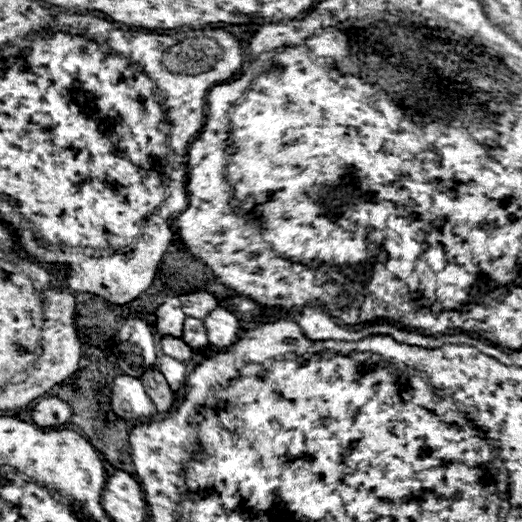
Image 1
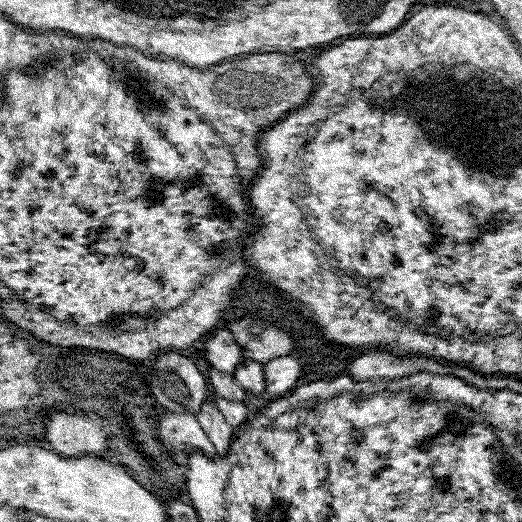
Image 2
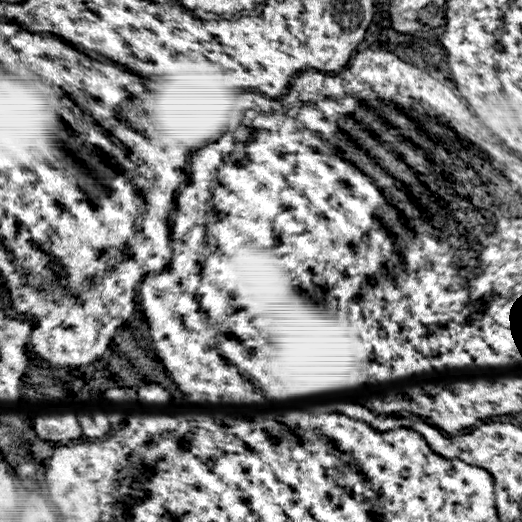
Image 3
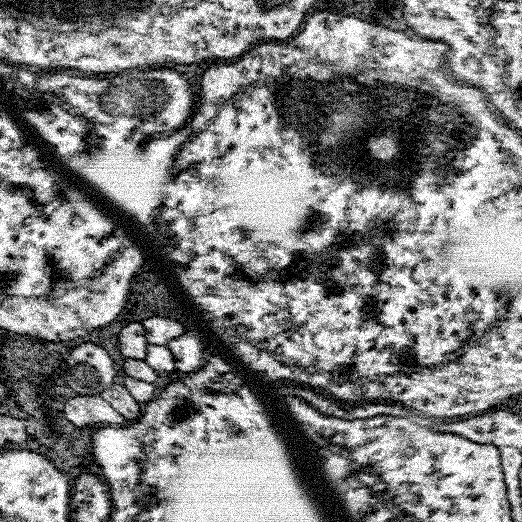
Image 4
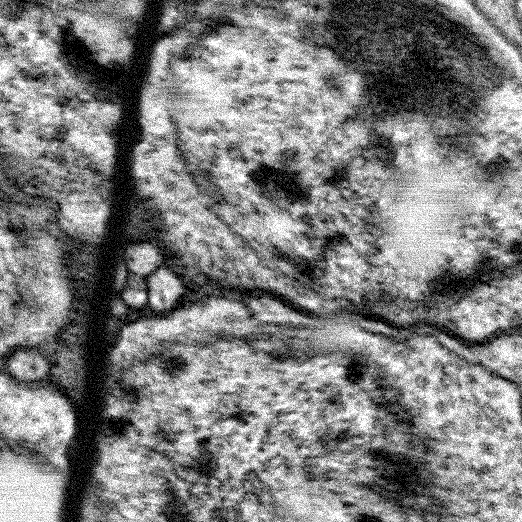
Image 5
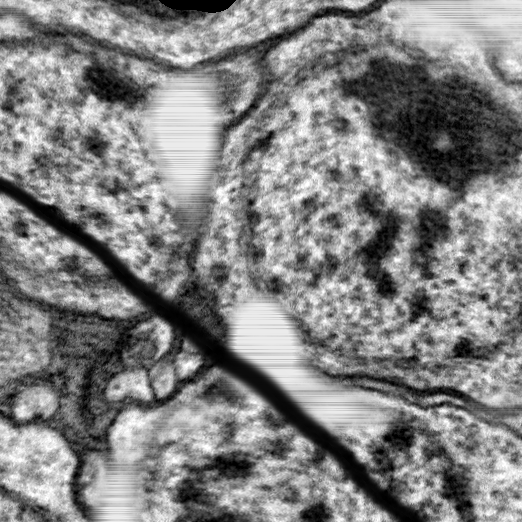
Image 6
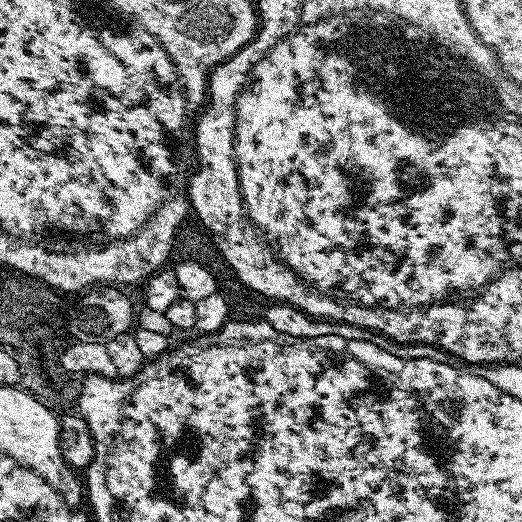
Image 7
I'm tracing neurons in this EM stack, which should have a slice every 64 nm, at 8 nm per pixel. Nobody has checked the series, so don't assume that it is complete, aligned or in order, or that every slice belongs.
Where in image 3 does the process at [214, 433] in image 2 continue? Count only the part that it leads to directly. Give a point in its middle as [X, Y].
[95, 424]

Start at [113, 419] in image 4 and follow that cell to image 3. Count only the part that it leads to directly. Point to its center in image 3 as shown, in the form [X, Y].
[57, 422]

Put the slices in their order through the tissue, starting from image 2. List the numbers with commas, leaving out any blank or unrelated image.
2, 7, 6, 4, 1, 5, 3

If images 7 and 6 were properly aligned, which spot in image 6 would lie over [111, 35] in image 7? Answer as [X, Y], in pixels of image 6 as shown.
[128, 106]

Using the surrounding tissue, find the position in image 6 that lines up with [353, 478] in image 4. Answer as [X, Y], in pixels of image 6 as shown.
[433, 460]

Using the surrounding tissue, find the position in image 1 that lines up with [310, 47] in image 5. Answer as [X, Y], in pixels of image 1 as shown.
[337, 77]

